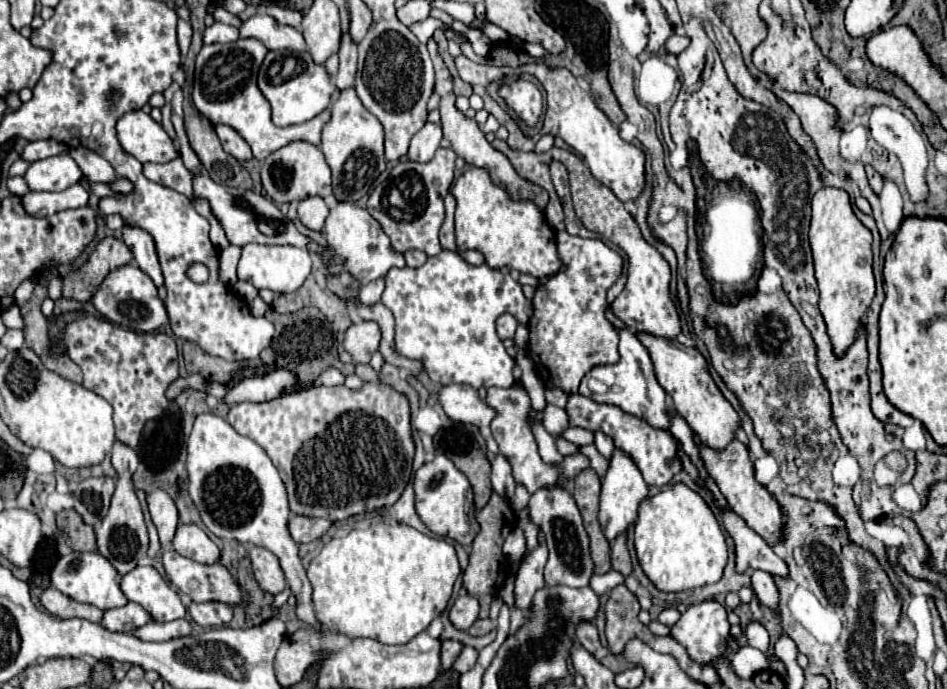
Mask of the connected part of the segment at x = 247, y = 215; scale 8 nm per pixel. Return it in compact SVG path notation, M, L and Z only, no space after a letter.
M192 173L192 199L206 199L210 205L212 215L220 221L226 239L232 245L246 245L246 243L264 243L264 245L294 245L294 247L306 247L310 253L318 253L320 247L314 245L308 237L300 235L298 229L290 219L282 215L282 211L266 197L254 193L254 191L244 191L236 187L226 187L216 181L208 173Z

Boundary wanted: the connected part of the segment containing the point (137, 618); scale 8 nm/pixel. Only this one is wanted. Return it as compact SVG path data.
M126 603L124 607L118 609L106 609L100 621L100 625L106 627L108 631L124 631L124 633L142 627L146 623L150 623L150 615L140 605L134 603Z

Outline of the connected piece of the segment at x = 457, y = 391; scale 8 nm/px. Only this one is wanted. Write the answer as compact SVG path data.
M444 385L438 391L438 401L444 409L444 413L452 421L472 423L478 425L480 433L486 439L488 455L490 459L498 455L498 445L494 445L494 439L490 437L490 421L494 419L494 409L490 409L470 385Z

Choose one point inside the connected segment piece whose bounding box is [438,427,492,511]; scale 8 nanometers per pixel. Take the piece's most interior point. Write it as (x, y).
(458, 444)

